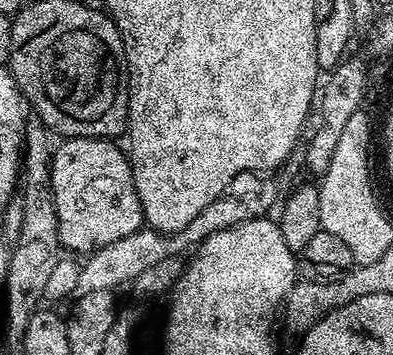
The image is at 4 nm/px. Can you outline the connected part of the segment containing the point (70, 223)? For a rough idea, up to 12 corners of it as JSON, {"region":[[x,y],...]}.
{"region":[[70,137],[49,162],[60,244],[142,228],[126,150]]}

